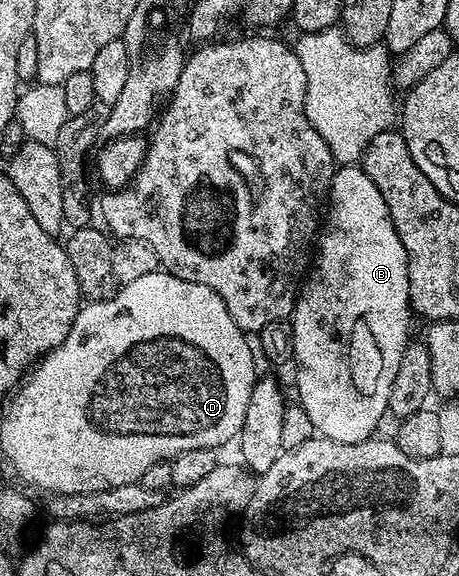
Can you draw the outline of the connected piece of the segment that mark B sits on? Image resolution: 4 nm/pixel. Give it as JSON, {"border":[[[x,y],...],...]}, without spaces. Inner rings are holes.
{"border":[[[342,164],[335,169],[334,179],[330,182],[330,193],[328,195],[328,213],[324,218],[324,229],[316,242],[318,254],[313,259],[314,271],[309,271],[308,277],[301,283],[298,291],[298,301],[294,304],[292,325],[294,328],[294,356],[293,361],[298,362],[298,398],[297,401],[308,412],[315,431],[321,437],[331,438],[344,444],[356,444],[365,442],[367,438],[375,433],[374,430],[382,422],[382,417],[387,417],[390,405],[388,396],[392,388],[392,380],[396,380],[396,368],[400,368],[402,353],[408,341],[406,335],[406,321],[412,318],[410,309],[410,281],[408,280],[408,260],[404,252],[404,244],[396,232],[396,228],[390,219],[388,204],[384,204],[384,196],[380,196],[380,190],[366,171],[358,164]]]}

